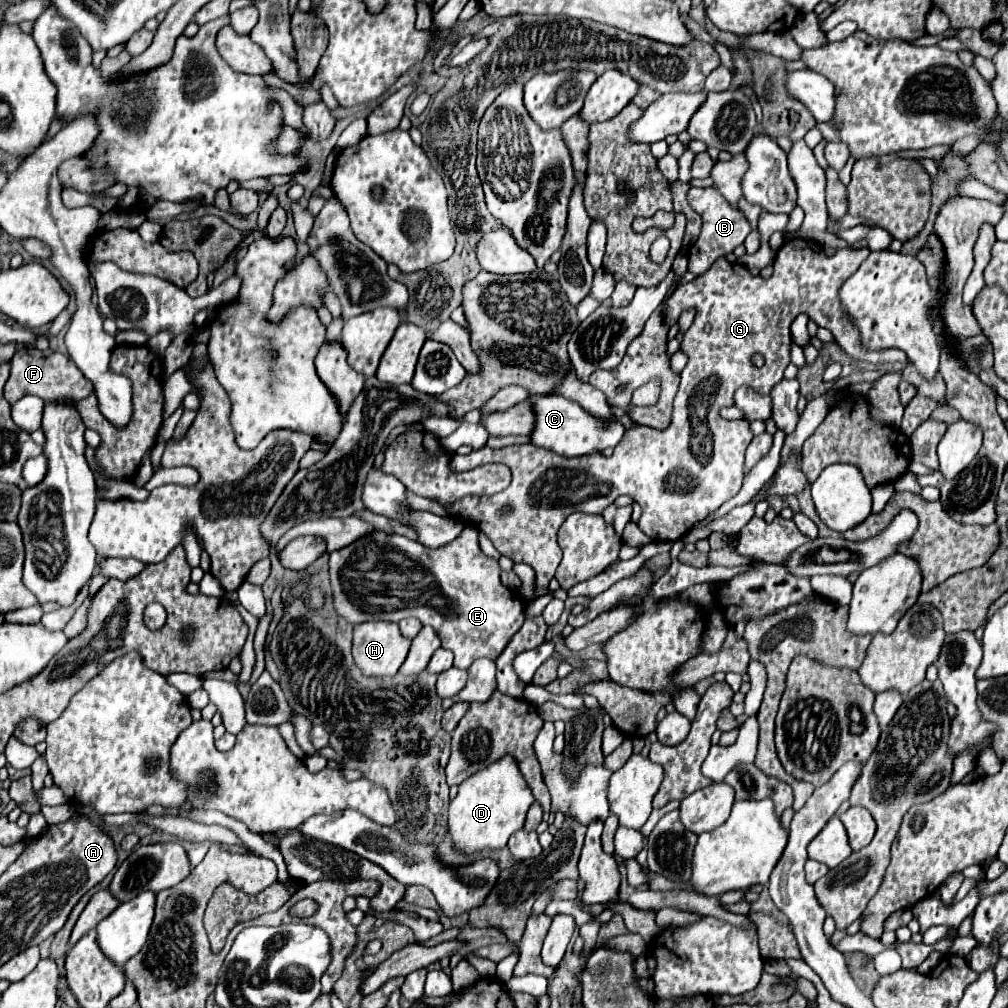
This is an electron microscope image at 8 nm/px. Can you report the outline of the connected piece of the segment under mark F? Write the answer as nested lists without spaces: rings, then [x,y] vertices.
[[[24,347],[14,353],[10,361],[10,379],[4,389],[6,401],[12,405],[24,395],[36,395],[44,403],[76,403],[84,399],[92,391],[92,381],[84,377],[84,373],[70,361],[70,357],[56,353],[52,349],[40,351],[34,347]]]

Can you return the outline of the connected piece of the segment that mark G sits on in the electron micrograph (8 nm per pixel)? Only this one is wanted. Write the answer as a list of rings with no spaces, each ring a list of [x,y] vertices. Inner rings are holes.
[[[792,239],[784,243],[784,249],[776,253],[776,265],[774,273],[768,281],[754,277],[744,265],[730,263],[726,257],[720,257],[714,261],[714,265],[700,277],[696,277],[690,283],[678,285],[672,295],[664,301],[664,321],[669,326],[676,325],[682,311],[696,309],[694,323],[684,335],[682,351],[688,355],[688,365],[682,371],[680,389],[674,399],[674,417],[672,423],[666,429],[652,429],[652,427],[634,427],[628,429],[624,435],[624,441],[620,441],[614,447],[614,453],[610,458],[605,458],[602,453],[582,455],[582,457],[560,457],[556,453],[550,453],[546,449],[534,447],[532,443],[526,445],[510,445],[502,449],[490,449],[482,447],[478,451],[472,451],[468,455],[452,455],[452,469],[454,471],[468,471],[476,465],[486,463],[504,463],[512,469],[512,483],[508,489],[504,489],[498,495],[492,497],[464,497],[456,503],[442,505],[448,513],[448,517],[454,517],[456,521],[464,525],[472,525],[480,529],[500,551],[500,555],[510,557],[514,563],[526,563],[536,571],[536,587],[538,595],[548,593],[548,583],[556,573],[556,567],[560,563],[560,547],[556,543],[556,531],[562,525],[564,517],[568,517],[574,511],[586,511],[590,515],[600,513],[600,499],[616,499],[618,495],[628,495],[636,499],[642,507],[642,517],[638,521],[638,527],[654,541],[674,541],[682,537],[696,521],[704,519],[712,511],[716,511],[724,501],[732,499],[740,487],[742,487],[742,463],[744,463],[744,449],[748,447],[748,441],[752,441],[752,433],[748,423],[740,421],[726,421],[718,417],[718,409],[724,405],[733,405],[734,391],[738,387],[749,386],[762,395],[768,395],[772,385],[782,379],[782,373],[786,365],[790,363],[790,323],[800,313],[808,313],[810,319],[814,319],[820,327],[826,327],[836,337],[836,343],[854,359],[868,361],[868,363],[908,363],[908,357],[900,349],[860,349],[860,335],[856,329],[848,329],[844,325],[844,309],[840,309],[838,301],[838,285],[844,281],[844,277],[852,275],[860,263],[870,255],[868,247],[860,249],[838,249],[834,255],[824,255],[820,245],[814,245],[814,241],[804,239]],[[760,353],[764,357],[764,365],[756,367],[752,363],[752,355]],[[510,505],[512,511],[508,515],[500,515],[500,507]]]

